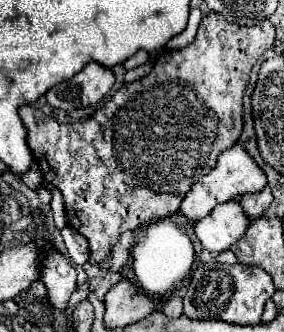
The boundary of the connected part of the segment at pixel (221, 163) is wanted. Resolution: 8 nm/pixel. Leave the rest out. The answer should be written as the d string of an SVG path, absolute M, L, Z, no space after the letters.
M235 143L229 151L223 151L217 159L217 165L213 167L213 171L205 177L201 177L193 189L187 193L185 201L181 203L181 211L187 219L191 221L199 221L203 219L217 203L225 203L231 199L237 199L245 193L255 193L261 191L267 185L267 177L263 173L263 169L253 161L253 157L245 151L245 147L241 143Z

